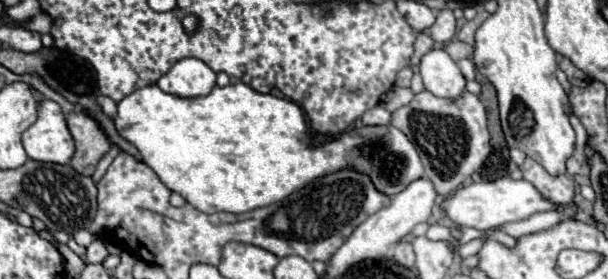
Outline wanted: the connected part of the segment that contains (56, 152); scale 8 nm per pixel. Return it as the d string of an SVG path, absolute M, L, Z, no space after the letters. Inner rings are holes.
M42 97L38 101L38 119L22 133L22 145L30 159L40 163L66 165L74 153L74 141L58 103Z

